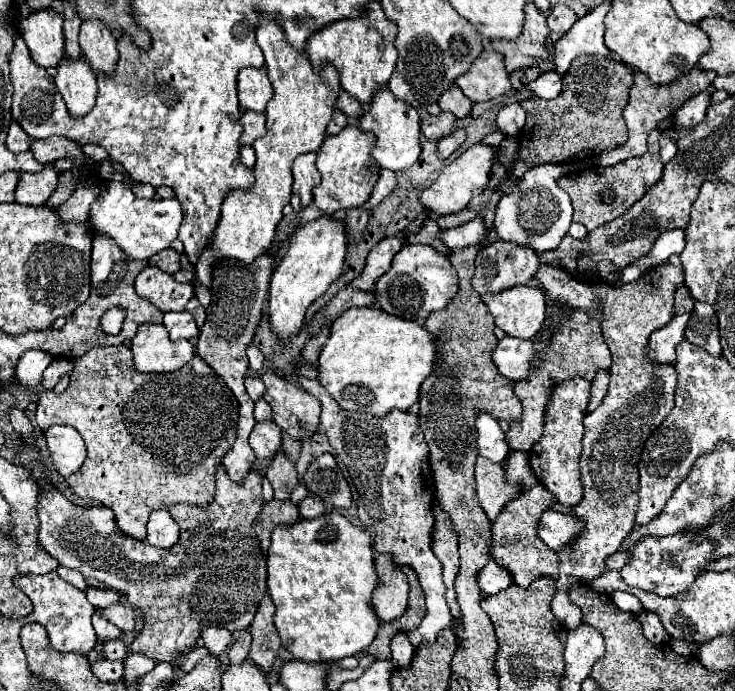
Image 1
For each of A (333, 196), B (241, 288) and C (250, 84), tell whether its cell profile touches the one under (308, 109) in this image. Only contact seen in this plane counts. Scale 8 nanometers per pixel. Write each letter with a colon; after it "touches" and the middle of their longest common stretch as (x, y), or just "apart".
A: touches (321, 143)
B: touches (214, 269)
C: touches (271, 86)

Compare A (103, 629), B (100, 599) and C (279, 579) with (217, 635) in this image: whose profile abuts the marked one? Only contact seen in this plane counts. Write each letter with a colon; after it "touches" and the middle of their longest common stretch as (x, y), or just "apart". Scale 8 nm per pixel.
A: apart
B: apart
C: apart

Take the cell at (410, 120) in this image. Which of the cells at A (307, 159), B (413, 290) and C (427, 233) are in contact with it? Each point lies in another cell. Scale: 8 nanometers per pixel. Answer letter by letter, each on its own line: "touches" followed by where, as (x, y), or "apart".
A: apart
B: apart
C: apart

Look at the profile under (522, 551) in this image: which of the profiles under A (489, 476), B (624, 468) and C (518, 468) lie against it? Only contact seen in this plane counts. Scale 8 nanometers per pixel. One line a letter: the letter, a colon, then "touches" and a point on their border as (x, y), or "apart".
A: touches (505, 505)
B: touches (558, 563)
C: touches (530, 487)

